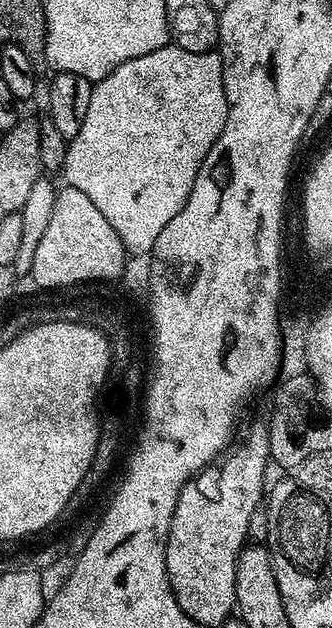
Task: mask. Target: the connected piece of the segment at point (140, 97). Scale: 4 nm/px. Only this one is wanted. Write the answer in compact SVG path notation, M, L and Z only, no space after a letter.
M169 42L163 48L153 50L149 54L141 54L141 58L129 58L129 62L121 62L117 70L113 70L105 78L94 81L89 98L89 110L85 113L85 122L81 122L81 130L77 130L77 134L70 137L61 176L67 179L64 181L70 187L81 190L81 194L87 195L93 201L93 206L97 206L97 210L105 214L109 226L117 230L117 238L121 238L128 253L147 252L150 249L152 251L156 247L157 236L167 231L170 220L178 215L181 206L185 206L185 202L190 200L195 179L204 167L203 163L213 142L217 142L217 138L223 135L228 111L223 81L223 58L219 56L218 51L190 53L189 50L183 50Z

